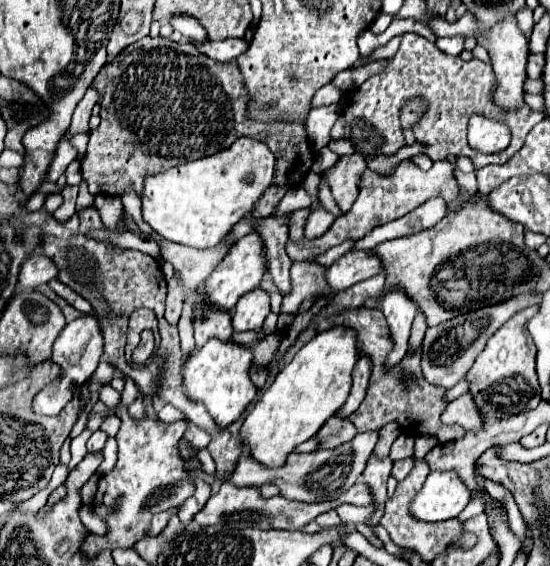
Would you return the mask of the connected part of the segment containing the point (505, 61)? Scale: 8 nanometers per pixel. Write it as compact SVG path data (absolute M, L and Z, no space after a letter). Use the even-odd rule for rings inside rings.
M507 18L505 22L493 26L487 30L487 38L479 42L489 50L493 74L495 74L495 88L493 88L493 104L501 110L517 110L517 106L525 106L525 66L527 66L527 56L529 56L529 46L527 38L523 32L517 28L515 18Z

